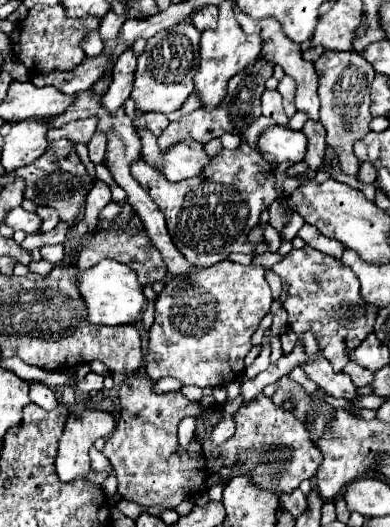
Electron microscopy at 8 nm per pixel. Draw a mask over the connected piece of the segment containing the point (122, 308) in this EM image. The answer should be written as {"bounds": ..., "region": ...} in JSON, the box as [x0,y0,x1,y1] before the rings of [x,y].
{"bounds":[79,260,145,326],"region":[[[103,260],[89,270],[79,270],[79,294],[87,304],[87,320],[91,324],[105,324],[105,326],[119,326],[119,324],[133,324],[139,320],[145,308],[145,296],[137,282],[137,274],[115,260]]]}

